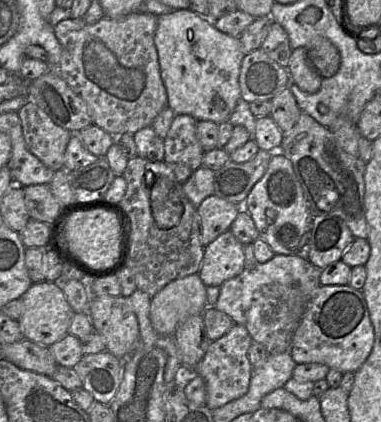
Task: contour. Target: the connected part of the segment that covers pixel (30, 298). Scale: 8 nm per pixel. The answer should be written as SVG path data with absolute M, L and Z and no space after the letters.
M60 282L33 283L20 297L20 300L22 301L22 313L18 322L25 339L43 346L50 346L69 333L68 329L75 312L70 307Z

